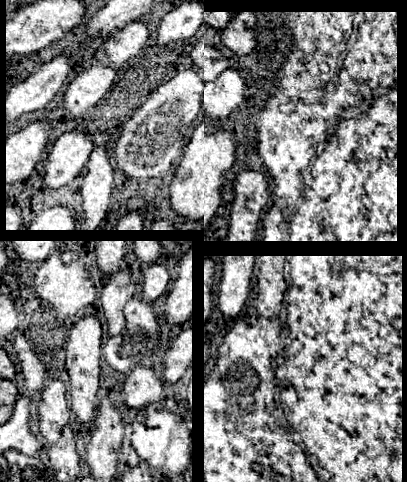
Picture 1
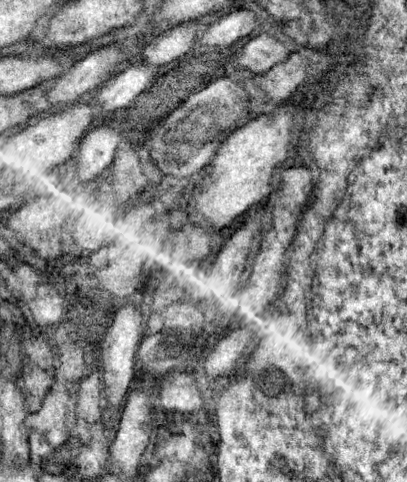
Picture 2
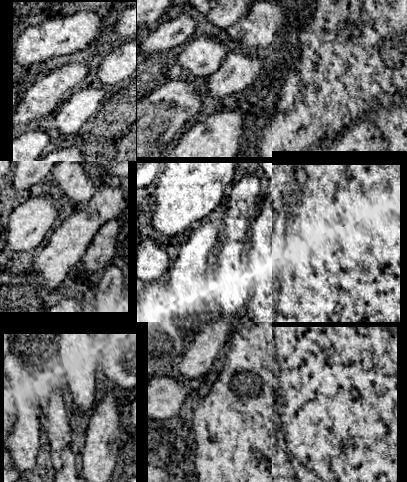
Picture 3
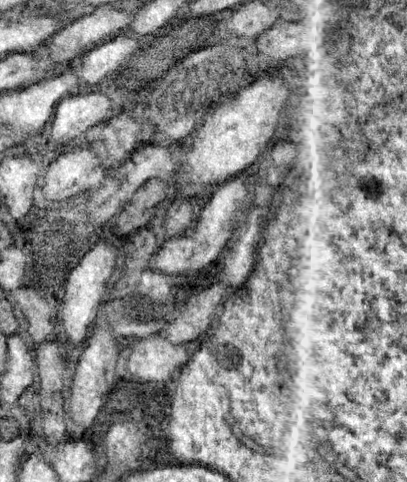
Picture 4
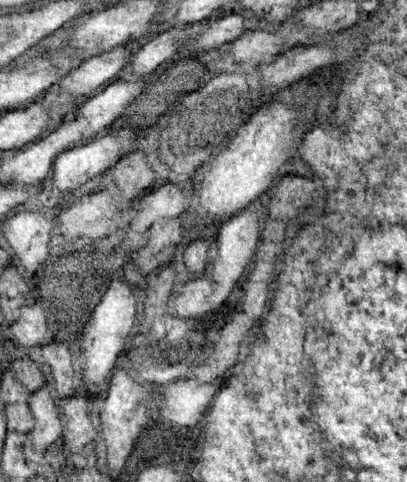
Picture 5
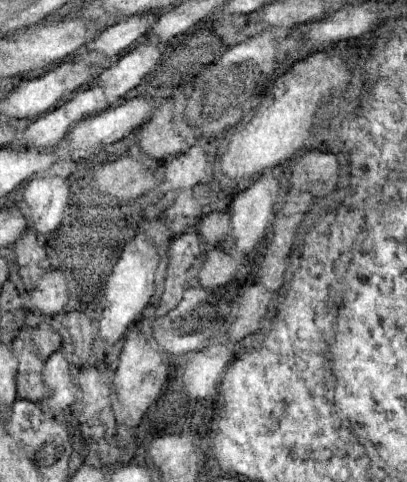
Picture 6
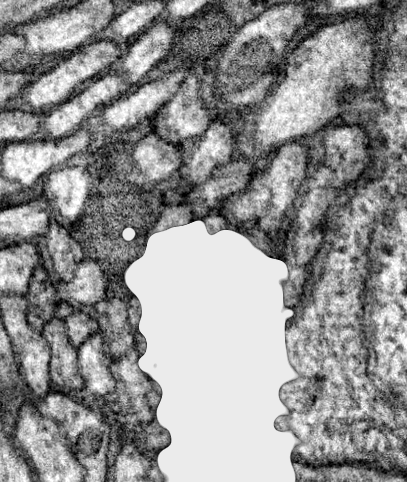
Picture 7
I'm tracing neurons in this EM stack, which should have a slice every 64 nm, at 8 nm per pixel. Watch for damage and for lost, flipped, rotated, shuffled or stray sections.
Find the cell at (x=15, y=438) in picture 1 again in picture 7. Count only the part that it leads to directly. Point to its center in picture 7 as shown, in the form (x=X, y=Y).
(x=100, y=381)

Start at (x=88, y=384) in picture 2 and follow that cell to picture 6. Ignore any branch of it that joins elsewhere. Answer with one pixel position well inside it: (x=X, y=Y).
(x=96, y=397)

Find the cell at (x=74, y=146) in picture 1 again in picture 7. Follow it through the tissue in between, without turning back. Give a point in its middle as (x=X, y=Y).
(x=150, y=98)

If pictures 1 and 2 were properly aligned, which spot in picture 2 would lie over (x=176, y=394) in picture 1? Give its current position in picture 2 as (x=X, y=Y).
(x=204, y=404)

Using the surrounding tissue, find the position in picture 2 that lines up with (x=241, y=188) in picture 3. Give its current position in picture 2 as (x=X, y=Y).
(x=300, y=176)

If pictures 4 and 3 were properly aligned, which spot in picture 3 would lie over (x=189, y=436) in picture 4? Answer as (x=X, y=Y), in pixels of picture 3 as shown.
(x=218, y=468)

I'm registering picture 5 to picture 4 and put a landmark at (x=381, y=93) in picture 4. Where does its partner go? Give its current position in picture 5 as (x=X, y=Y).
(x=376, y=132)

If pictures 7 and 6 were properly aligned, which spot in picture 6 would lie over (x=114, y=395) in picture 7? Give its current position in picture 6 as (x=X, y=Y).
(x=80, y=406)

